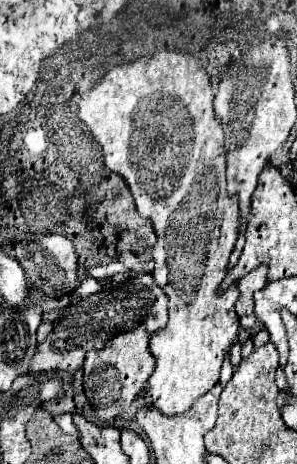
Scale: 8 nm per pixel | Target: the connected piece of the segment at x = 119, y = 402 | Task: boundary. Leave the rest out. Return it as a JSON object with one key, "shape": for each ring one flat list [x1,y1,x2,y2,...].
{"shape":[[137,326,129,332,119,332,113,338,109,338,101,350,91,348,85,358,85,396,89,404,97,410,99,420,109,422,115,420,123,410,131,406,131,402,137,398,137,394,143,390,145,382,155,370,155,358,149,352,149,338,145,326]]}

